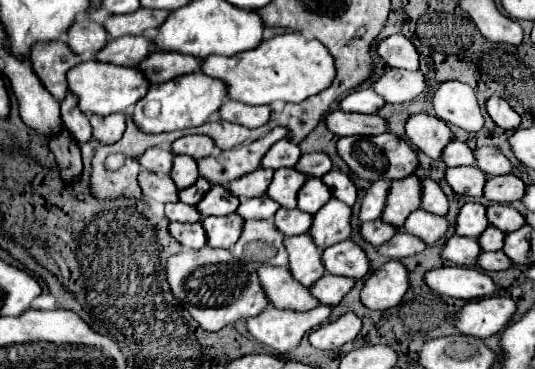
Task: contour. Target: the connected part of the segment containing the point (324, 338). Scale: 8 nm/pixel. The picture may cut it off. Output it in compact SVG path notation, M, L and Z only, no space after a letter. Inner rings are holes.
M349 311L341 315L337 321L313 329L309 333L309 341L317 349L339 349L341 345L351 343L357 337L361 325L363 325L361 319L353 311Z

